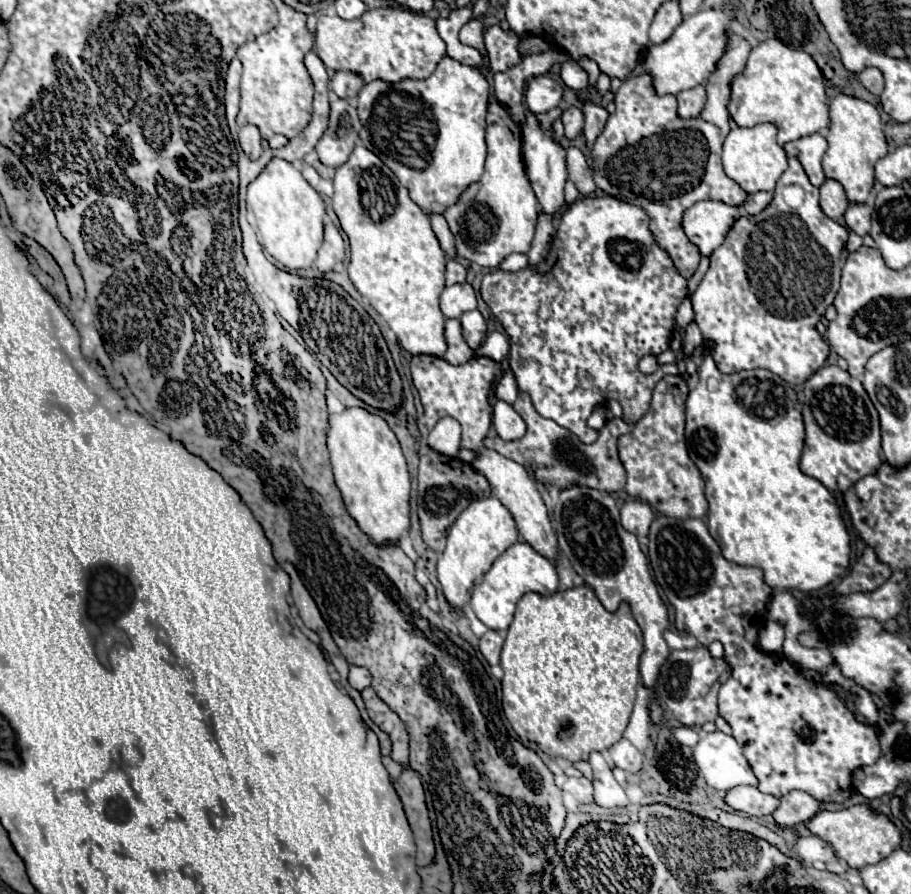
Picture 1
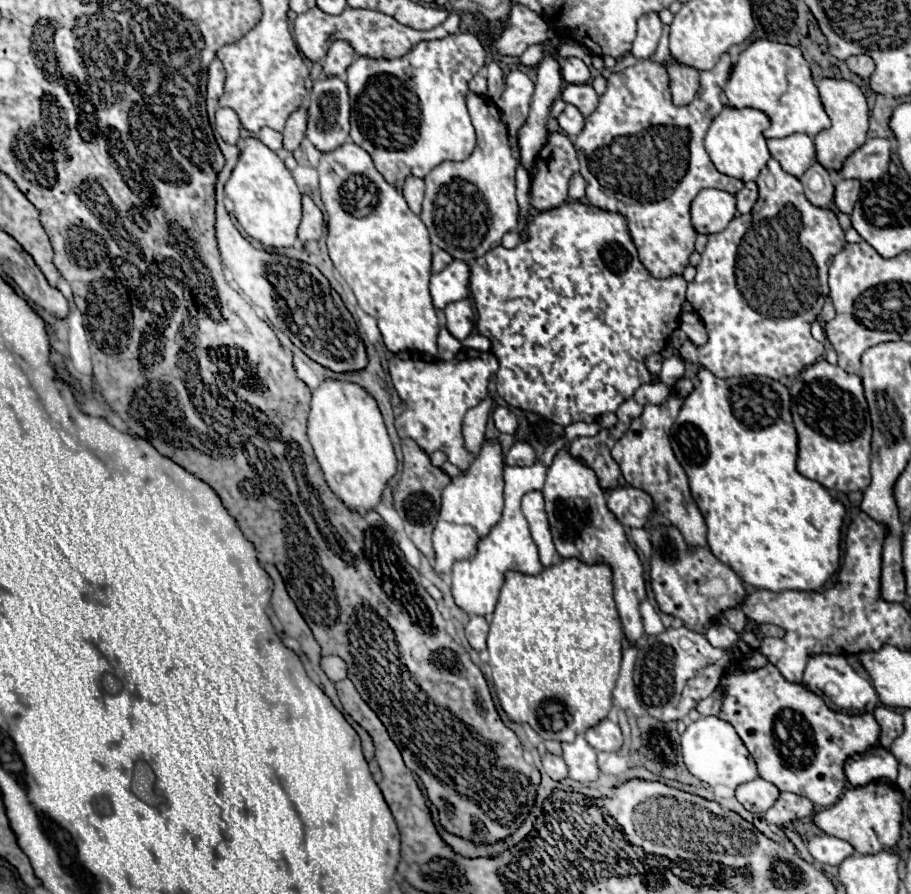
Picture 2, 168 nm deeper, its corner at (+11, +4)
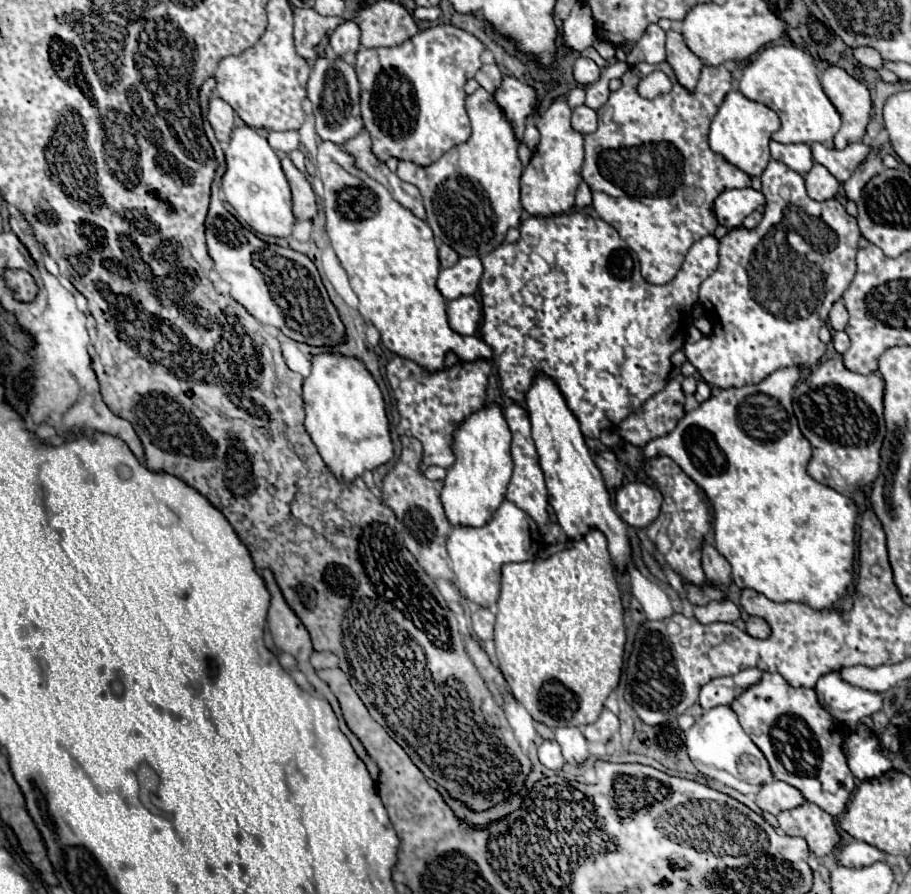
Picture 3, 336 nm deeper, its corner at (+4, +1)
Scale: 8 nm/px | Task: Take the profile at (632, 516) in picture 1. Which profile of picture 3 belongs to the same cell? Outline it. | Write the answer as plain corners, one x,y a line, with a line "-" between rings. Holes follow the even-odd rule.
641,481
623,485
615,495
615,511
623,521
637,529
649,527
657,519
661,503
663,503
661,491

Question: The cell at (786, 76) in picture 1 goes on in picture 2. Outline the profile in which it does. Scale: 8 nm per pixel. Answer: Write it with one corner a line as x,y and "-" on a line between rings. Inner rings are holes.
770,40
752,42
734,64
732,76
726,82
724,94
728,96
728,106
732,108
756,108
770,118
770,128
766,138
786,138
790,134
802,132
816,136
820,130
830,126
830,118
818,96
818,88
812,80
808,62
804,60
800,48

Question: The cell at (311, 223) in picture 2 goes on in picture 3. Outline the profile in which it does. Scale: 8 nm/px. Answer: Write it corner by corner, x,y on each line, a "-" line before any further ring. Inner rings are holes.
283,157
281,165
283,165
283,171
291,185
295,217
299,221
313,221
317,217
317,199
315,199
311,185
307,183
305,175
301,171
297,171
297,167
289,161
289,157

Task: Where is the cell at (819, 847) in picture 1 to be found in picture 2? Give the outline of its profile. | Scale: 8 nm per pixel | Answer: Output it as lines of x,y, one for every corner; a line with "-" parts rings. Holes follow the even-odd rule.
826,834
812,836
808,840
808,850
820,864
830,864
830,866
838,866
844,858
856,852
852,844
848,844
846,840
840,840
836,836
826,836

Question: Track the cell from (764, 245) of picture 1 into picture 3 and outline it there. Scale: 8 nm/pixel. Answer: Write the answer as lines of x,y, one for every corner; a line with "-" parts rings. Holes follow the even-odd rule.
769,161
761,183
767,199
763,221
755,229
731,229
719,239
719,267
699,287
699,303
713,331
709,337
681,349
699,375
709,385
721,389
759,383
777,369
799,367
805,371
819,363
827,345
821,343
817,333
825,325
831,305
843,295
855,275
855,253
861,233
855,217
847,215
837,199
827,203
813,201
805,191
803,177
779,161

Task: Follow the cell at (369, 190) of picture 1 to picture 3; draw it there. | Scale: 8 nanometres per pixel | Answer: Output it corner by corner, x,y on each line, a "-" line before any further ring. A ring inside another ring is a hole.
323,141
317,151
317,169
325,187
325,227
331,239
331,247
339,257
343,269
347,271
353,291
359,297
359,313
379,329
383,345
391,353
411,359
427,371
443,369
447,351
455,351
463,361
475,361
479,357
491,359
491,349
487,343
483,343
479,337
463,337
455,333
447,323
445,299
435,287
439,275
439,257
431,227
427,227
423,219
415,217
407,207
395,201
381,183
371,179
365,171
359,171
359,167
355,167
355,157
347,155
343,147

